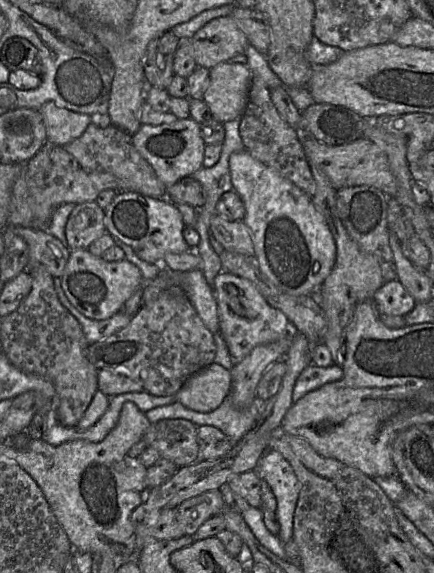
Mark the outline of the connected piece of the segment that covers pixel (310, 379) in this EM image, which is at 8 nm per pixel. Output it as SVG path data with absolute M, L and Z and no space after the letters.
M310 365L306 367L295 383L292 402L297 402L307 393L316 390L325 384L341 380L343 374L342 367L338 365L326 367Z

